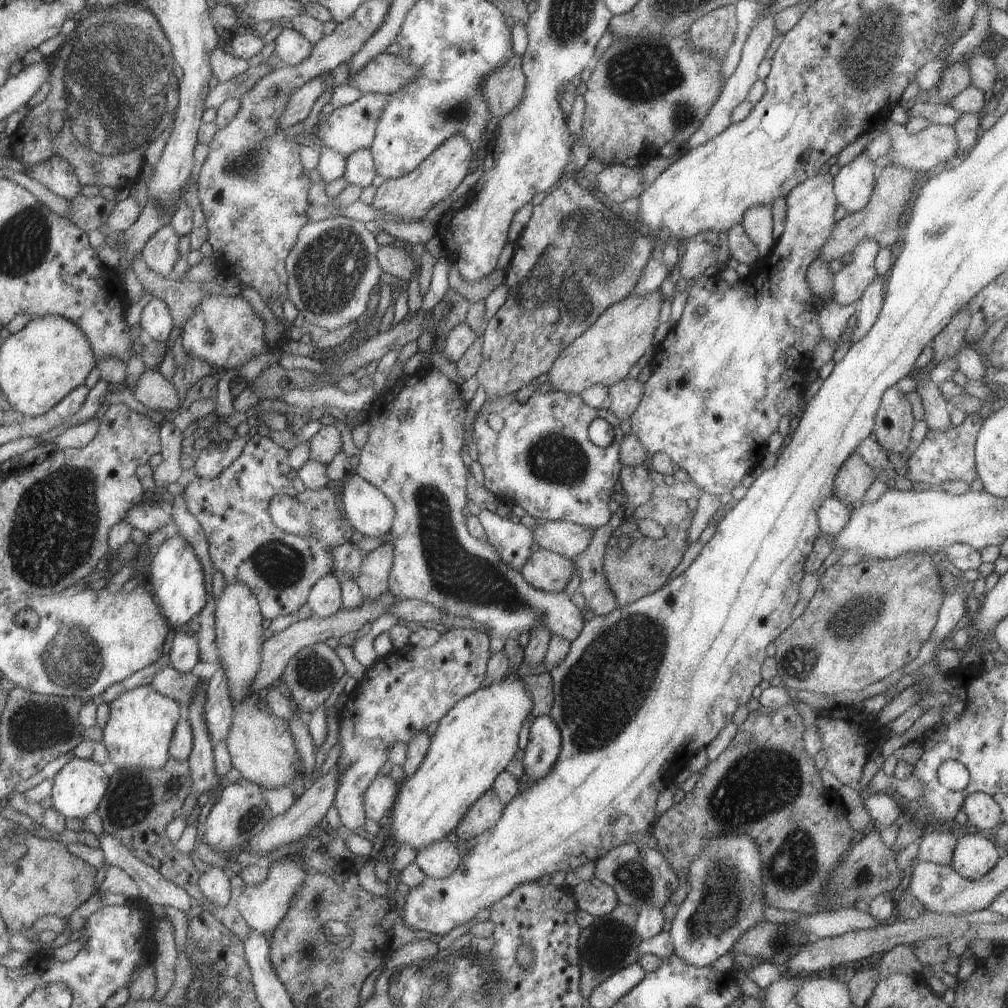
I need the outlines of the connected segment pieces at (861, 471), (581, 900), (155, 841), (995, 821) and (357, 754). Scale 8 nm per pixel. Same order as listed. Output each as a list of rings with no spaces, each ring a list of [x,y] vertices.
[[[853,452],[836,472],[833,496],[843,504],[855,505],[864,500],[867,488],[877,478],[874,470],[861,458],[861,455]]]
[[[595,877],[580,881],[571,889],[578,908],[594,917],[609,914],[618,904],[613,888]]]
[[[167,759],[167,762],[158,769],[149,768],[116,768],[110,776],[105,794],[97,804],[102,832],[111,834],[121,840],[140,861],[151,868],[155,868],[163,878],[182,888],[191,899],[196,900],[203,911],[211,913],[219,924],[226,926],[243,942],[249,934],[247,922],[241,918],[233,903],[223,907],[213,906],[198,887],[199,872],[195,868],[187,853],[177,852],[173,848],[174,839],[166,835],[166,828],[174,818],[181,814],[182,804],[191,792],[191,774],[188,760]]]
[[[985,793],[967,795],[963,804],[966,825],[976,832],[994,832],[1003,821],[1000,804]]]
[[[452,627],[440,634],[437,642],[429,647],[417,648],[407,644],[401,649],[393,648],[385,656],[377,657],[377,660],[363,672],[361,680],[356,682],[355,688],[340,709],[337,721],[337,744],[340,746],[340,752],[335,766],[339,770],[339,776],[332,806],[337,809],[339,820],[345,828],[354,832],[361,831],[365,822],[363,795],[378,770],[388,760],[387,748],[395,742],[409,742],[417,732],[427,731],[427,727],[432,722],[439,722],[458,700],[488,682],[486,664],[491,654],[489,640],[488,634],[482,630]]]

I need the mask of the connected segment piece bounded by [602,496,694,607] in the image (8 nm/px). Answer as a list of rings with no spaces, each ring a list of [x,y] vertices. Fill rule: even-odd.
[[[652,496],[635,510],[633,518],[649,518],[661,524],[664,530],[663,537],[653,539],[644,536],[637,528],[636,520],[618,520],[614,527],[613,534],[607,540],[605,552],[603,553],[602,570],[611,588],[618,606],[627,606],[639,598],[649,595],[659,590],[667,581],[668,577],[679,564],[685,550],[687,550],[691,540],[688,539],[688,530],[693,520],[693,511],[689,510],[685,500],[681,498],[665,498],[663,496]],[[622,535],[628,539],[628,545],[625,549],[618,548],[618,540]]]

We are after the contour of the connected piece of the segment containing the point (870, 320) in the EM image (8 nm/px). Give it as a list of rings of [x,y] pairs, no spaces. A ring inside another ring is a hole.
[[[884,276],[877,278],[865,287],[860,298],[860,307],[856,312],[856,323],[851,330],[850,341],[852,343],[861,340],[871,325],[877,320],[883,304]]]

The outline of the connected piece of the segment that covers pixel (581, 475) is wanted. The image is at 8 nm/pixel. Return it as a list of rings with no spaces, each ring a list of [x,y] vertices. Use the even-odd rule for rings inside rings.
[[[559,390],[546,393],[533,392],[523,404],[515,399],[514,393],[505,396],[493,396],[491,400],[485,399],[485,402],[483,402],[479,411],[475,414],[472,432],[472,440],[476,444],[477,449],[476,460],[479,462],[484,474],[484,487],[489,490],[489,492],[493,492],[496,500],[499,502],[510,504],[511,506],[519,504],[519,506],[521,506],[529,516],[532,516],[533,519],[543,518],[547,521],[565,520],[565,522],[579,524],[579,526],[584,526],[585,528],[594,531],[596,528],[611,521],[611,516],[613,516],[613,514],[609,512],[607,504],[609,500],[611,500],[610,497],[613,494],[613,484],[620,479],[620,468],[622,466],[619,460],[619,447],[624,434],[619,428],[619,423],[620,420],[613,412],[611,412],[611,410],[591,408],[591,406],[587,406],[587,404],[581,400],[579,395],[567,394],[567,392],[559,392]],[[493,418],[499,418],[499,420],[501,420],[501,428],[499,428],[499,430],[493,430],[493,428],[491,428],[491,422],[493,422],[493,424],[499,422],[499,420],[493,420]],[[595,418],[603,418],[603,420],[608,422],[613,429],[613,440],[610,445],[607,445],[605,448],[593,445],[589,440],[589,437],[587,437],[587,428]]]

